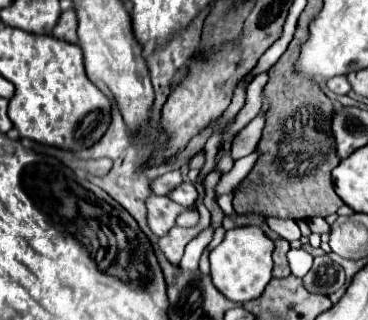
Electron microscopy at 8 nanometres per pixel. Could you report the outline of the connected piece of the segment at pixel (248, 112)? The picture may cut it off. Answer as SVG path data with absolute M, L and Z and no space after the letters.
M267 73L257 75L257 77L249 83L249 87L247 87L247 101L245 101L243 109L239 111L239 115L235 117L235 123L231 125L231 129L225 133L225 137L223 137L223 141L221 141L221 147L223 147L223 143L225 143L227 139L231 139L235 133L239 133L239 131L261 111L261 91L263 91L263 85L265 85L265 83L267 83Z

